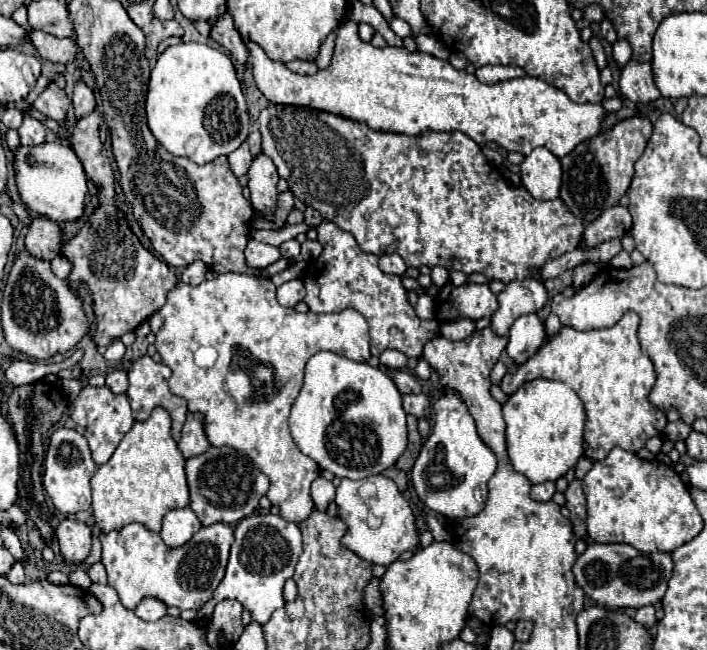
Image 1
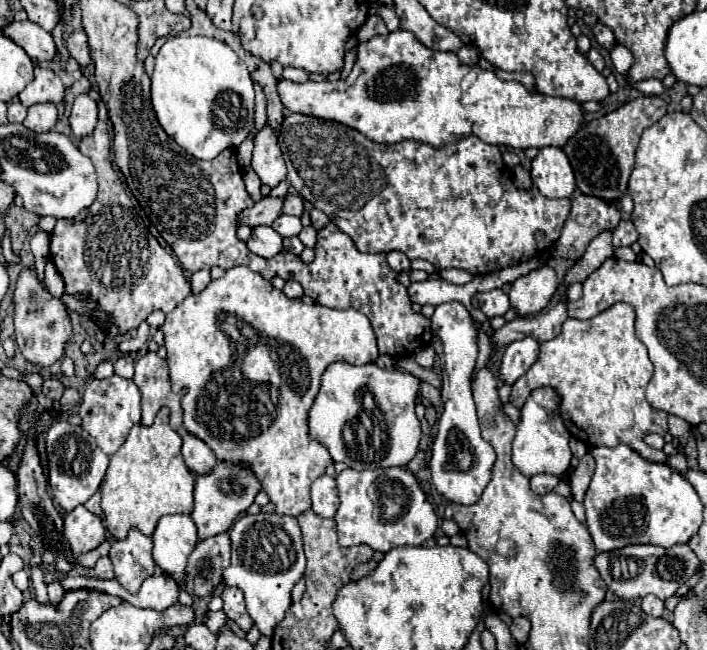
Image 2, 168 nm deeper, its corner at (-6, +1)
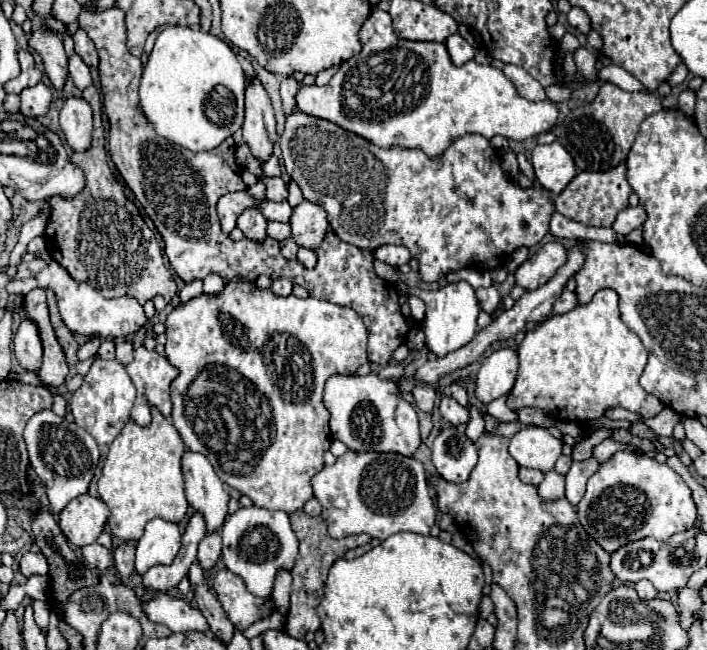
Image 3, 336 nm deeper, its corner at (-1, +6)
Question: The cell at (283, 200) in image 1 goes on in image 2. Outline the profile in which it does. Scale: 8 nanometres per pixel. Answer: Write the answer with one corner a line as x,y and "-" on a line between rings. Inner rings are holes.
265,196
259,202
255,202
251,208
245,208
239,212
237,216
237,224
239,226
271,226
273,220
281,214
281,206
283,206
283,198
271,198

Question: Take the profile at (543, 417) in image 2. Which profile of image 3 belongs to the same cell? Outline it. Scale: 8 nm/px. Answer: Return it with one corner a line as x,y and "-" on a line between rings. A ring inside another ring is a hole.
528,425
510,439
508,451
520,467
540,469
546,473
562,455
562,441
556,439
548,429

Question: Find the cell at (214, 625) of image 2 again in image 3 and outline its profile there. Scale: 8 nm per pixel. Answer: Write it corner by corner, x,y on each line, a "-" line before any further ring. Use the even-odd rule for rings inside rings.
152,519
136,545
136,571
142,575
154,565
170,565
182,547
182,533
178,523
166,519

